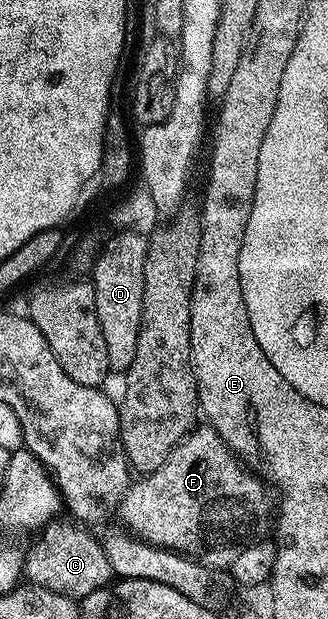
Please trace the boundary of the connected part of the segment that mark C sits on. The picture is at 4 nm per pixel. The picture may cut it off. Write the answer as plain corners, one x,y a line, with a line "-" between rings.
62,519
51,520
33,537
34,545
26,552
25,579
44,590
52,590
69,600
80,602
88,594
105,588
115,579
115,574
108,562
108,554
104,554
102,549
102,540
94,537
90,533
93,531
87,530
81,523

